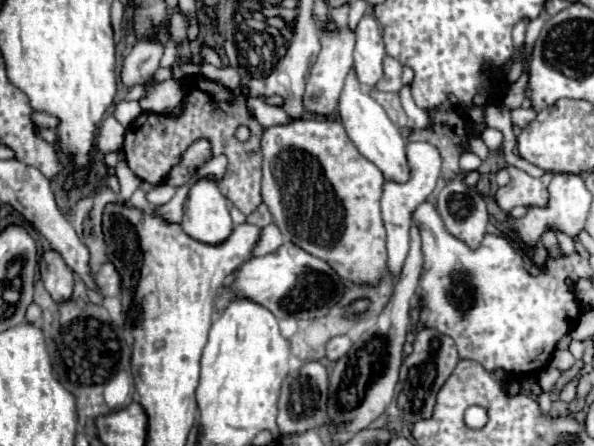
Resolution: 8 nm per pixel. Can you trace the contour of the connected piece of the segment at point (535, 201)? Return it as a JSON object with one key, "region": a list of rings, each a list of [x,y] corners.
{"region":[[[510,165],[510,183],[500,187],[494,195],[498,207],[502,211],[512,211],[518,205],[546,205],[548,197],[548,183],[552,173],[544,173],[542,177],[530,177],[528,173]]]}

